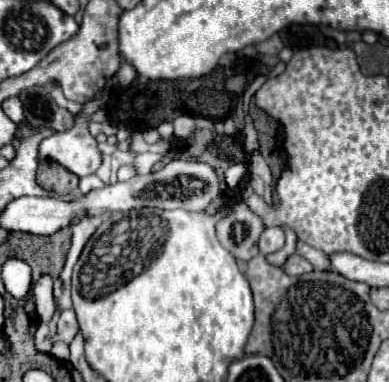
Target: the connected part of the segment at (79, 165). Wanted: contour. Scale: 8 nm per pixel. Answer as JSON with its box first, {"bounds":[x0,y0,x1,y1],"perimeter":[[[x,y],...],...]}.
{"bounds":[39,92,103,178],"perimeter":[[[99,92],[95,100],[83,106],[83,116],[75,120],[75,126],[71,130],[45,138],[39,148],[39,158],[57,160],[79,178],[95,174],[95,170],[101,166],[101,150],[97,148],[97,140],[87,130],[87,120],[95,108],[101,108],[101,96],[103,92]]]}

